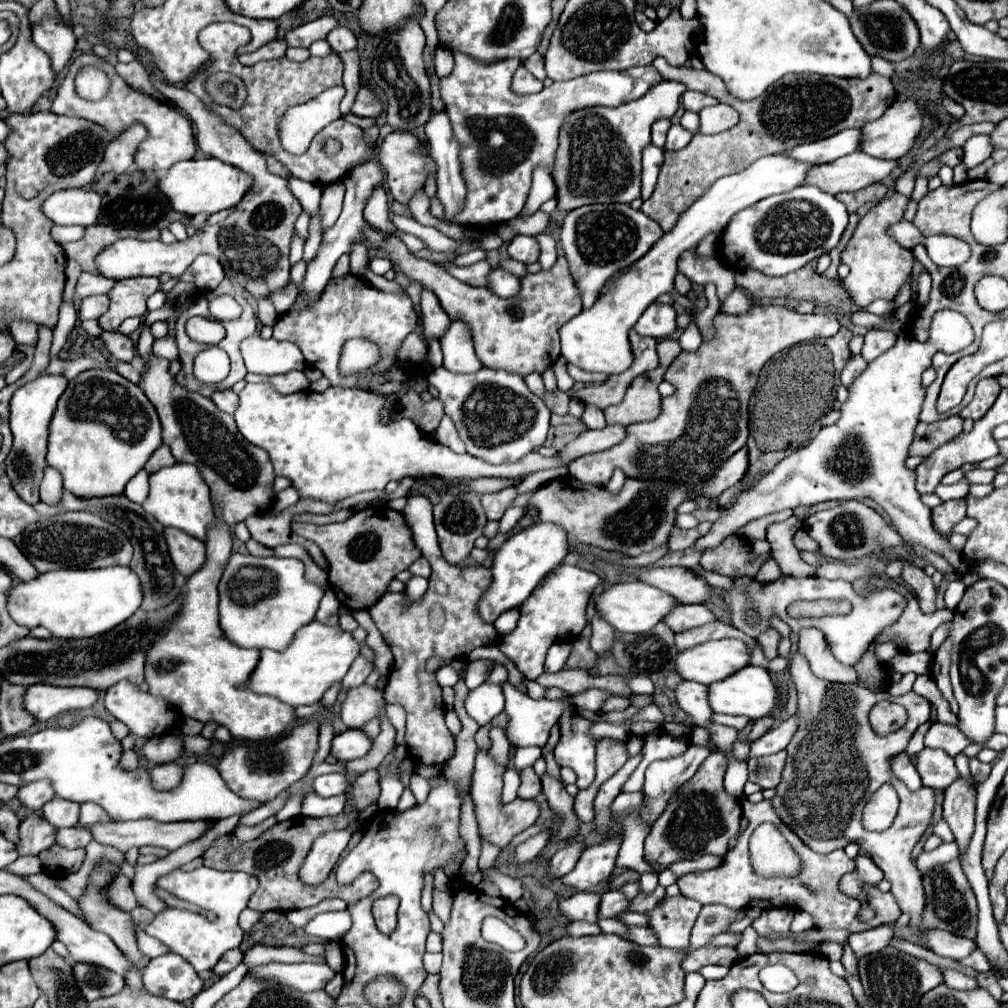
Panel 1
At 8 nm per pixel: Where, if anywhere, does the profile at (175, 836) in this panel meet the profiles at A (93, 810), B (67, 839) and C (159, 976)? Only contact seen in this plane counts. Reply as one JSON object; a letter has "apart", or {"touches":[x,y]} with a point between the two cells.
{"A":{"touches":[101,822]},"B":{"touches":[91,833]},"C":"apart"}

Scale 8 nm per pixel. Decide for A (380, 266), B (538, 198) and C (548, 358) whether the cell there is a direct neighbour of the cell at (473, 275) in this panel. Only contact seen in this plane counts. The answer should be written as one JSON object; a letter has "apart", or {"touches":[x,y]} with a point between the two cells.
{"A":"apart","B":"apart","C":{"touches":[461,281]}}

